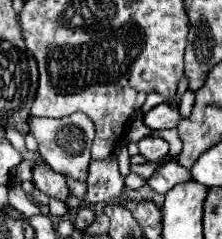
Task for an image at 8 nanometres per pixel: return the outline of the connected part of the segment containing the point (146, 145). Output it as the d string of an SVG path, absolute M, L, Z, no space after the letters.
M149 134L149 136L143 136L137 144L139 144L141 154L147 158L147 162L155 162L169 152L169 142L163 140L161 136Z

